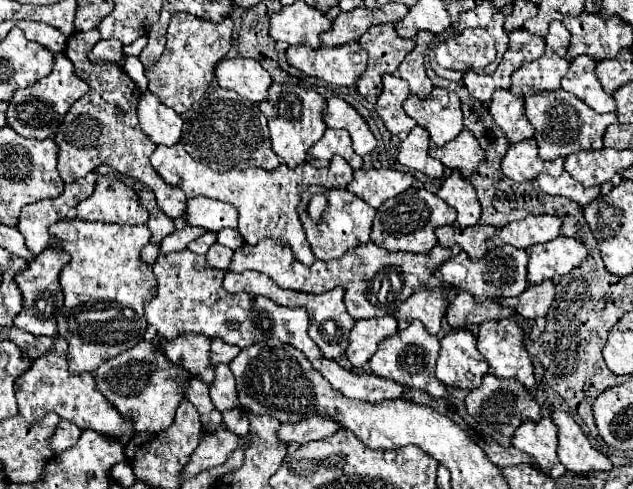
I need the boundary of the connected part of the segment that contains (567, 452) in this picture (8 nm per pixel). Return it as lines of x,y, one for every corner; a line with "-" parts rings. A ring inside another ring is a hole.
553,411
551,419
559,429
559,459
573,473
609,471
613,463
609,457
593,449
581,427
567,411

